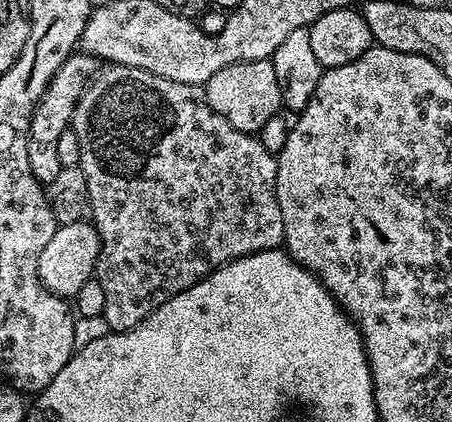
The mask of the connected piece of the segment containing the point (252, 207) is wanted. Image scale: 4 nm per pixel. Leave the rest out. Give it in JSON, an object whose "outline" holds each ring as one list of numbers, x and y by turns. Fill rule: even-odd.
{"outline":[[109,64,102,67,86,86,85,92,75,106,71,127,75,130,75,138,79,138,81,147,79,167,87,178,91,223,96,226,101,236,101,249,97,259,95,278,99,286,103,286,103,294,107,298,104,318,112,331,125,332,128,328,142,324,156,308,163,306,163,302,195,286,195,282,204,280,209,273,225,264,230,264,232,260,238,260,263,250,281,248,284,245,283,214,279,210,277,201,276,155,268,152,256,135,235,130,235,126,227,122,227,118,215,114,215,110,211,110,211,106,206,102,202,89,198,85,171,82,147,70,139,70,122,64]]}

